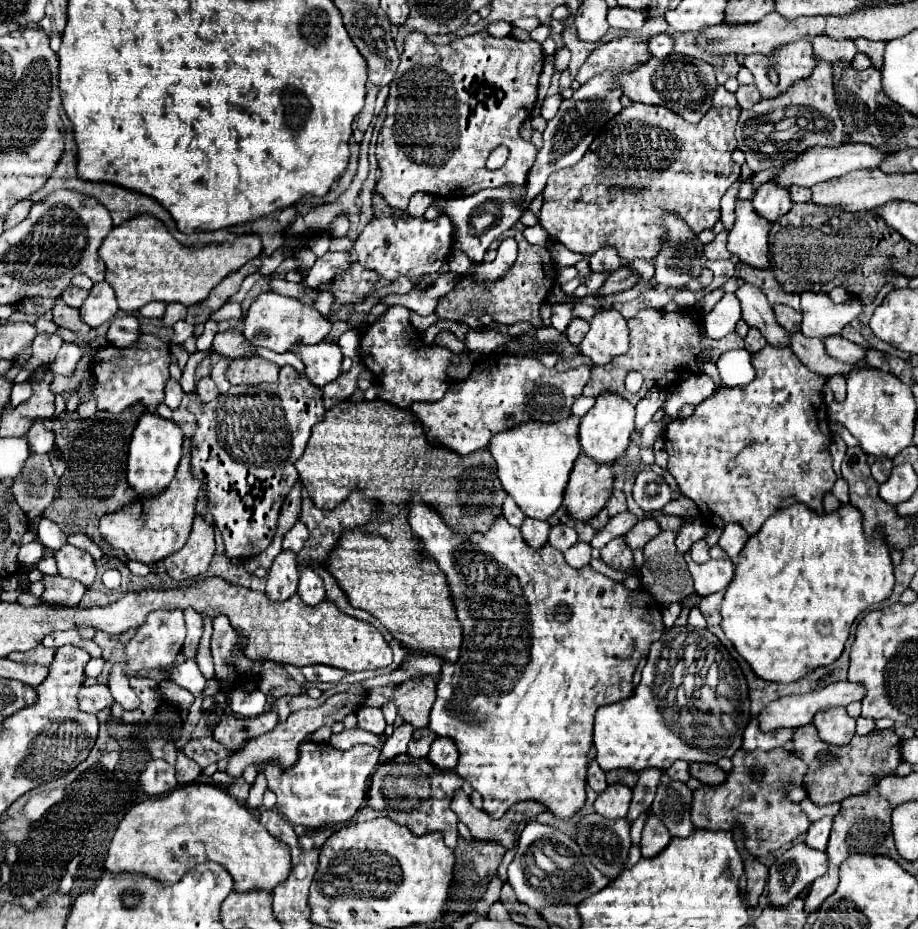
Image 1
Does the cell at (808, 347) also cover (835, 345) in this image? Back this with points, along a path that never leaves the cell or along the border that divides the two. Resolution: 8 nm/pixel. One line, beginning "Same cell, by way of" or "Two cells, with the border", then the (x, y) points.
Two cells, with the border (822, 339), (825, 350), (831, 358), (847, 364), (860, 364), (863, 362)

